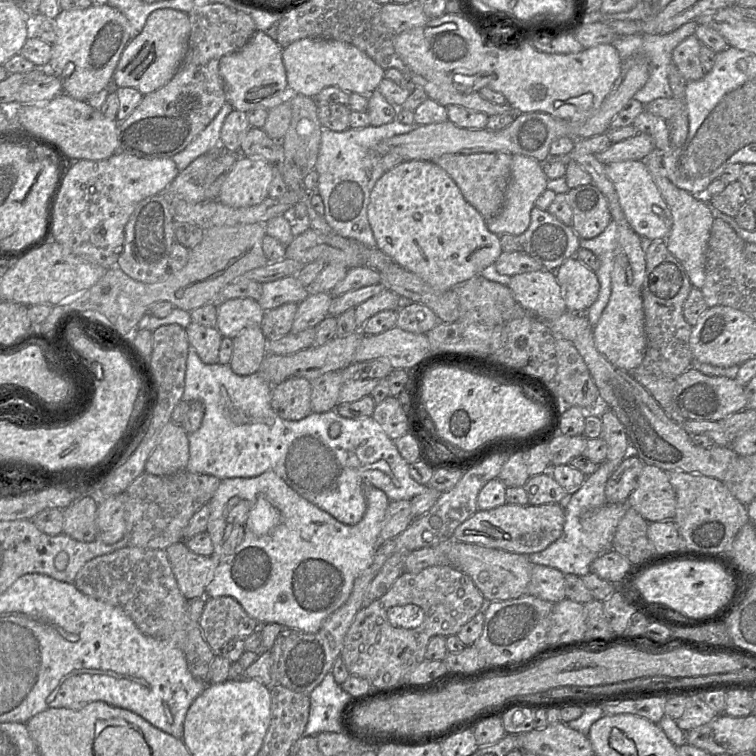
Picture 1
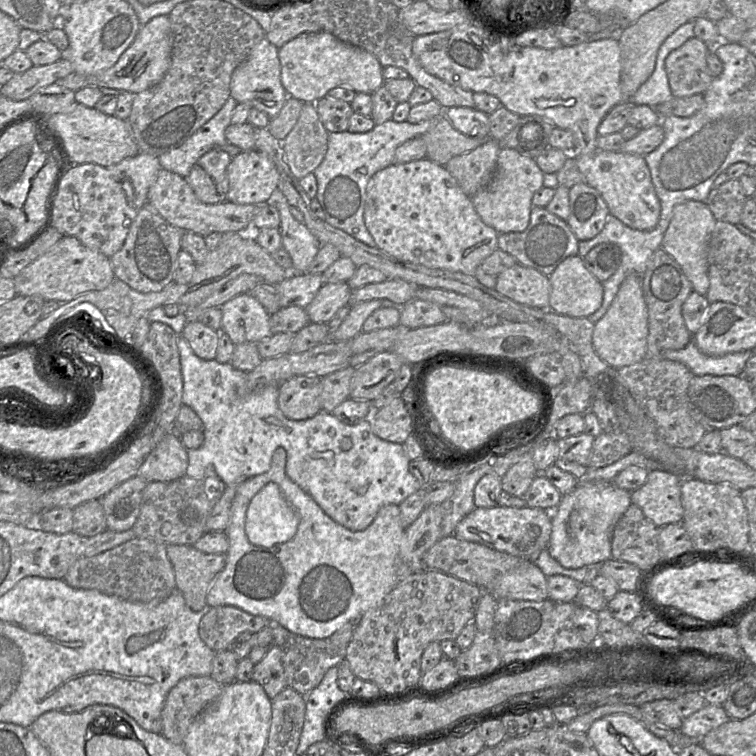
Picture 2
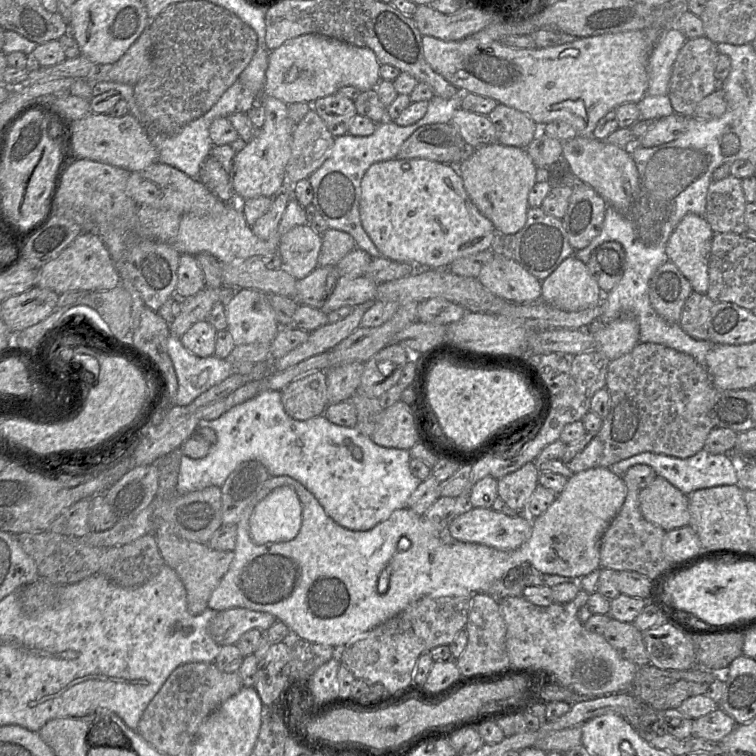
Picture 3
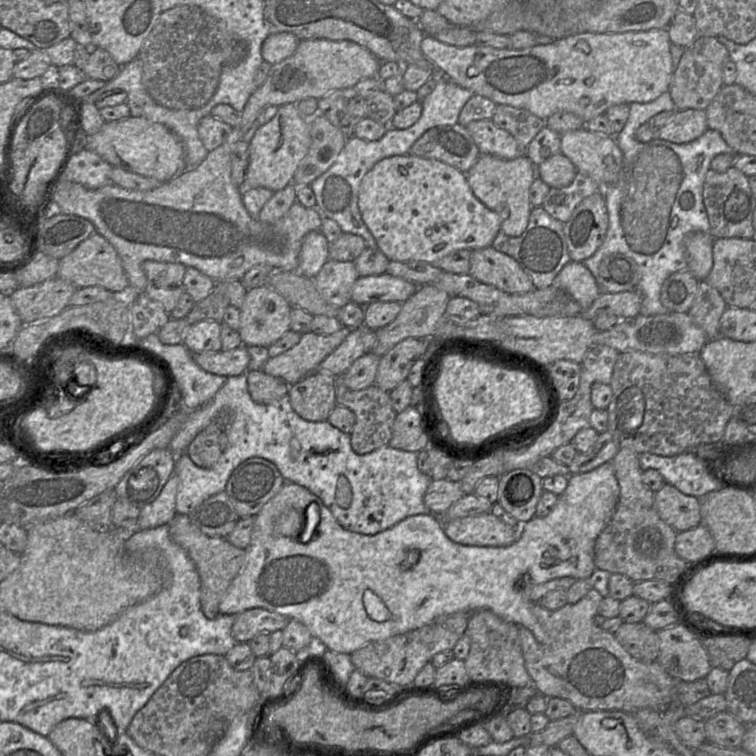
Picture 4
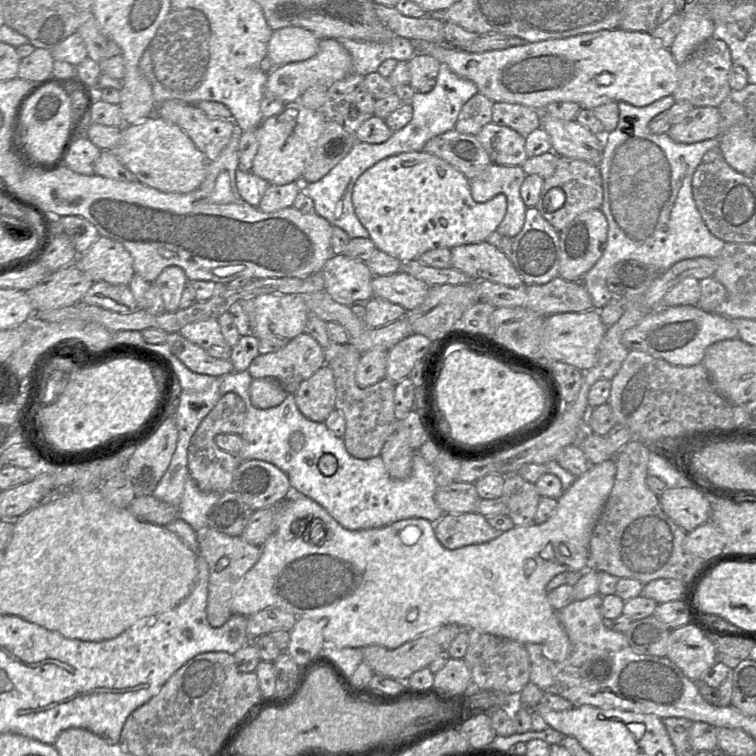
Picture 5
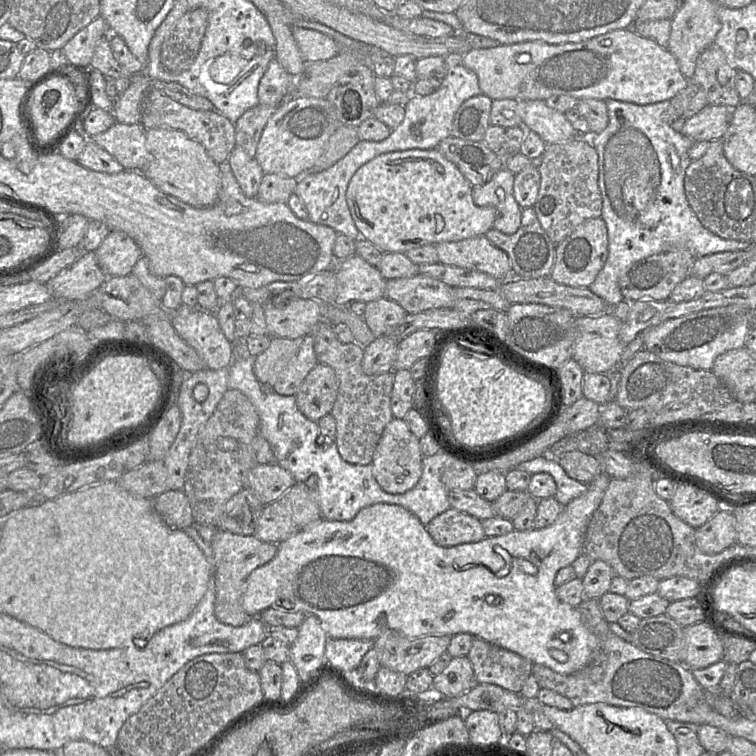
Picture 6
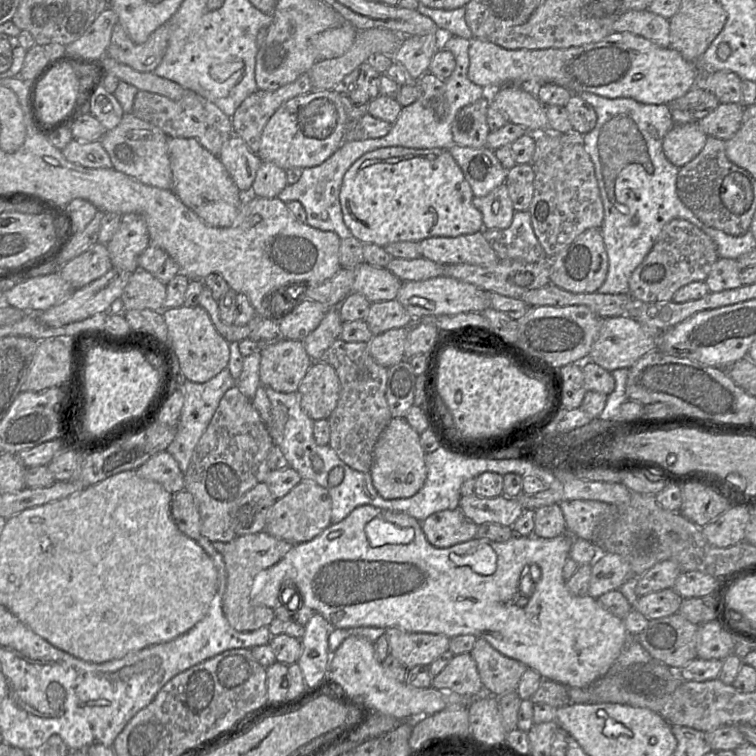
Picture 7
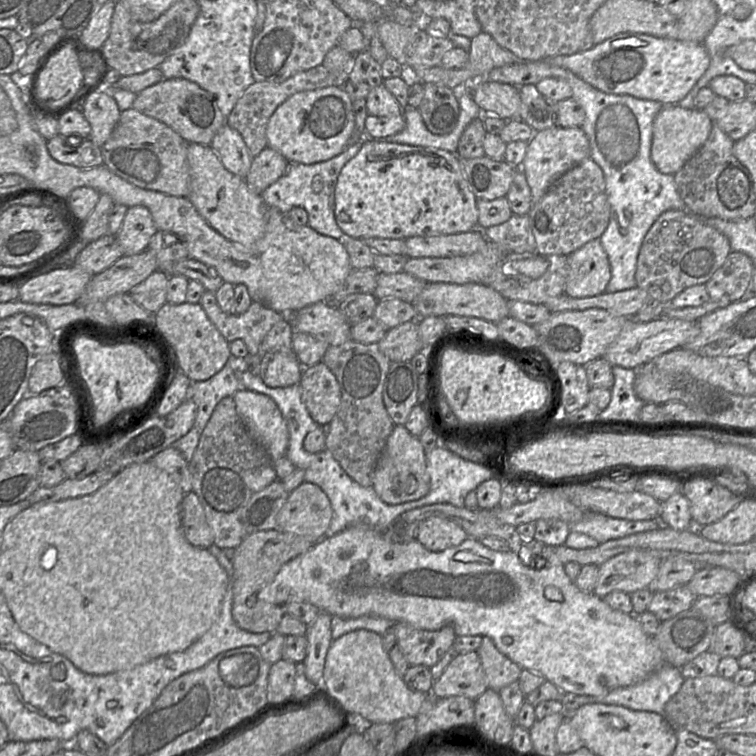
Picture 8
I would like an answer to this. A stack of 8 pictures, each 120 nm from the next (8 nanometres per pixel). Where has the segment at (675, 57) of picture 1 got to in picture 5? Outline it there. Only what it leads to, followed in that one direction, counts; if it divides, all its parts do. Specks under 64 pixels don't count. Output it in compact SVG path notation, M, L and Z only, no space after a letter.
M713 36L700 44L688 57L678 66L677 87L672 96L676 102L687 101L697 107L718 107L731 93L729 85L729 71L733 66L731 53L727 44Z

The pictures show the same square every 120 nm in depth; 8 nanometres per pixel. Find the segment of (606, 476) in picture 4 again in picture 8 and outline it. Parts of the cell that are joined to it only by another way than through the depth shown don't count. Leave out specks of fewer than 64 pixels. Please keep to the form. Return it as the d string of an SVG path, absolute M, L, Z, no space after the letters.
M356 524L337 534L326 535L304 554L285 563L271 583L258 593L258 598L281 606L286 602L305 601L317 606L321 612L327 612L343 618L375 615L392 620L395 623L405 622L422 630L439 630L445 626L450 626L454 629L456 636L488 636L493 640L496 648L511 661L522 669L528 669L540 674L568 696L605 696L617 688L631 686L644 680L664 663L662 652L654 643L654 639L643 631L634 614L625 614L612 609L603 598L594 593L583 593L567 576L564 564L558 558L547 558L546 560L550 561L550 564L545 565L541 569L535 569L525 565L518 555L512 551L494 551L484 546L479 539L470 537L458 546L441 552L431 552L416 539L408 543L394 543L383 532L373 530L372 527L366 524Z

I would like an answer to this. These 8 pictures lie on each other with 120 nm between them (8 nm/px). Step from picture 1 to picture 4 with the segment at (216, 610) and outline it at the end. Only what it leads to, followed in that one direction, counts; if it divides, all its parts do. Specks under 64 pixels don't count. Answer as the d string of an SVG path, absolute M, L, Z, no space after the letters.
M251 608L233 615L232 635L237 642L248 643L262 631L282 630L289 622L288 617L264 608Z

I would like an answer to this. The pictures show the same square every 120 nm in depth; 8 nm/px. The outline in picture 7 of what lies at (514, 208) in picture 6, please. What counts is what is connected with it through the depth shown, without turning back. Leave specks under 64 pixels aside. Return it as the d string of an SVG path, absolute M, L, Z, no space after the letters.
M505 183L483 197L473 198L473 205L481 212L483 229L507 229L515 210Z

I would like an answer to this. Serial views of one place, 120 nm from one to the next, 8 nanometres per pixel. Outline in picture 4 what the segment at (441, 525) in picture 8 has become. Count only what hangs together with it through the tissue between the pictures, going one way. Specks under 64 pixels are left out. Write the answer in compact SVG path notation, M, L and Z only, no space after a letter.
M490 511L473 516L443 521L445 535L453 542L472 546L508 546L519 537L519 529L524 523L509 525L495 517Z

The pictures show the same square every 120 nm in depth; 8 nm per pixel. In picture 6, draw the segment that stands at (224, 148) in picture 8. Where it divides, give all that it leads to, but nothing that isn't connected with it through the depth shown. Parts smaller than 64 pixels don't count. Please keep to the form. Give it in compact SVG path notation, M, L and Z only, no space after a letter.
M235 146L227 161L243 194L257 197L264 173L255 157L248 156L240 147Z

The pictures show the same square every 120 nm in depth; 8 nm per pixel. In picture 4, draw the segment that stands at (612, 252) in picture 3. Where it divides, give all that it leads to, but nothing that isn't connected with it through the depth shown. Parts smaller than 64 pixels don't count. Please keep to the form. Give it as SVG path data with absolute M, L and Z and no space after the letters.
M622 253L606 256L599 265L597 284L600 293L618 293L633 291L640 281L640 270L637 263Z

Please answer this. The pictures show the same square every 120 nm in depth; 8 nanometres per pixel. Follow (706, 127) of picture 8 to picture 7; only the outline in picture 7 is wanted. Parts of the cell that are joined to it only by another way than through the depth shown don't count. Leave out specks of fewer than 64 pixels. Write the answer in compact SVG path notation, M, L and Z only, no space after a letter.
M697 121L675 124L664 137L663 152L673 165L682 168L701 152L707 138Z

